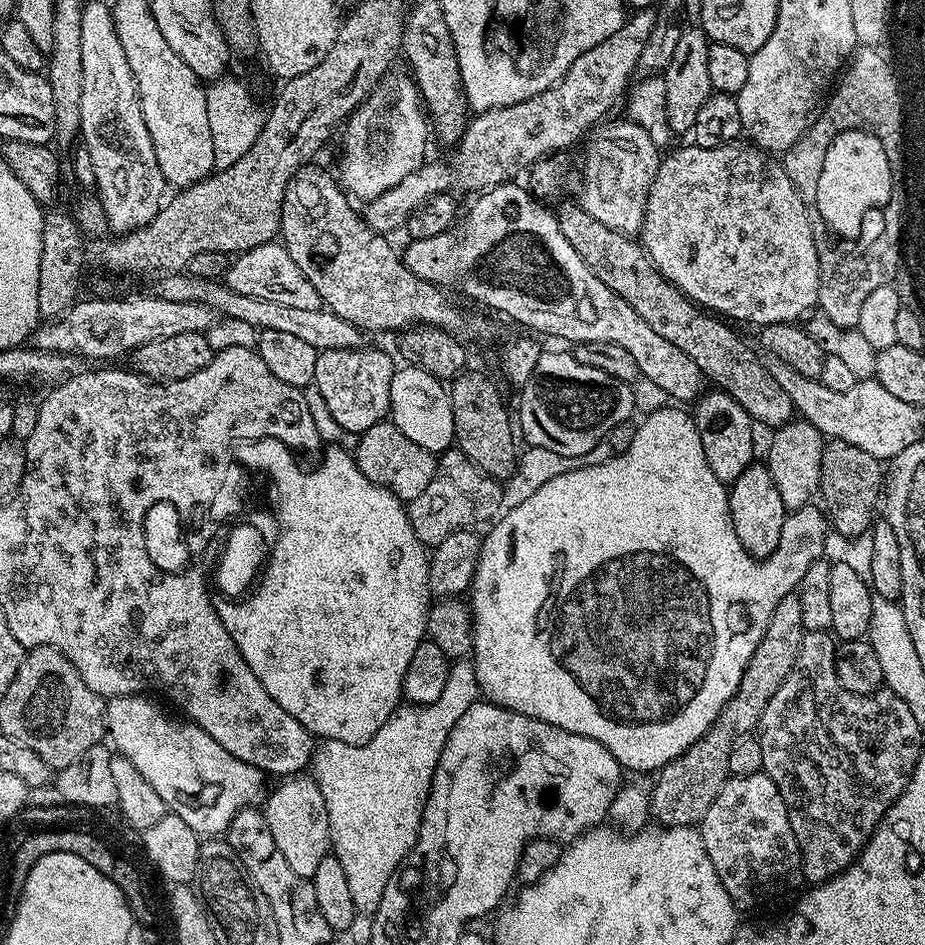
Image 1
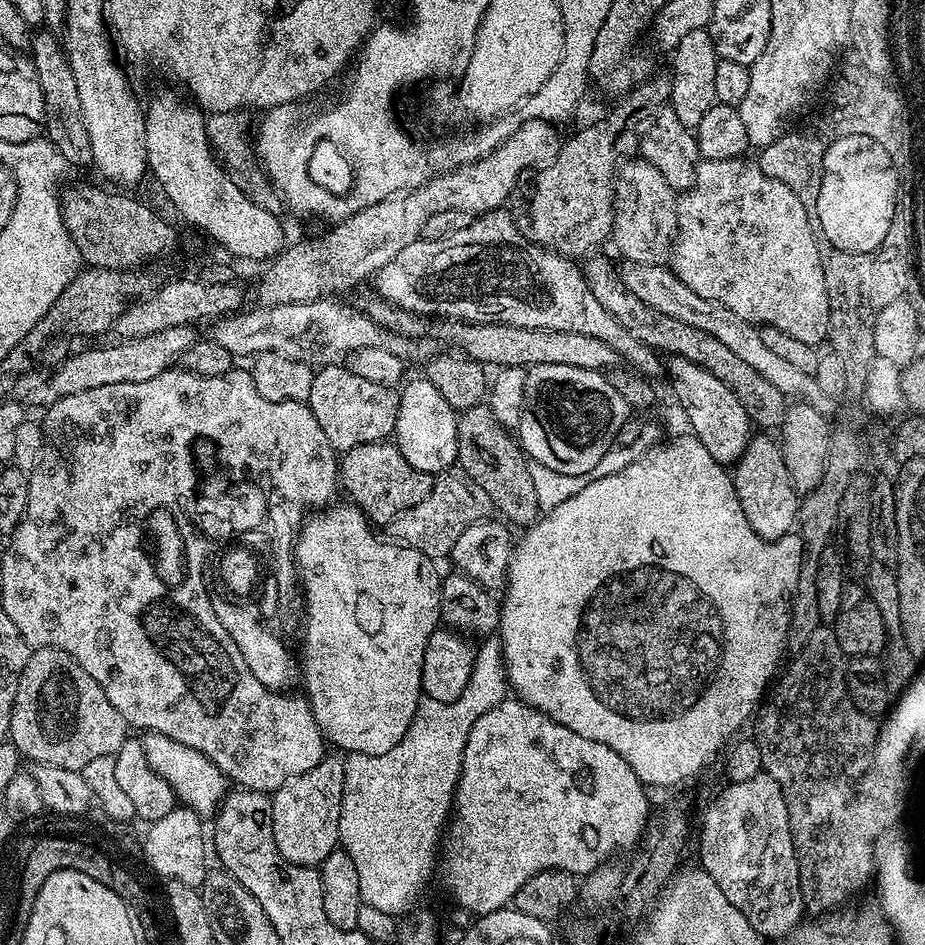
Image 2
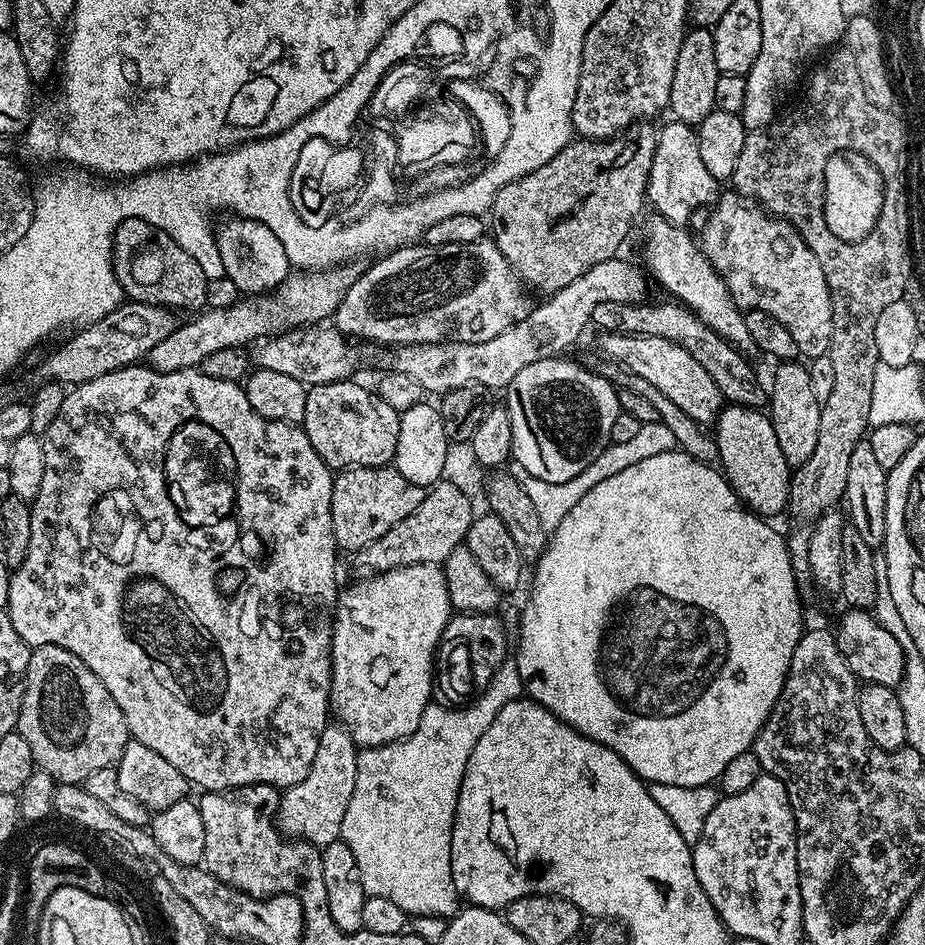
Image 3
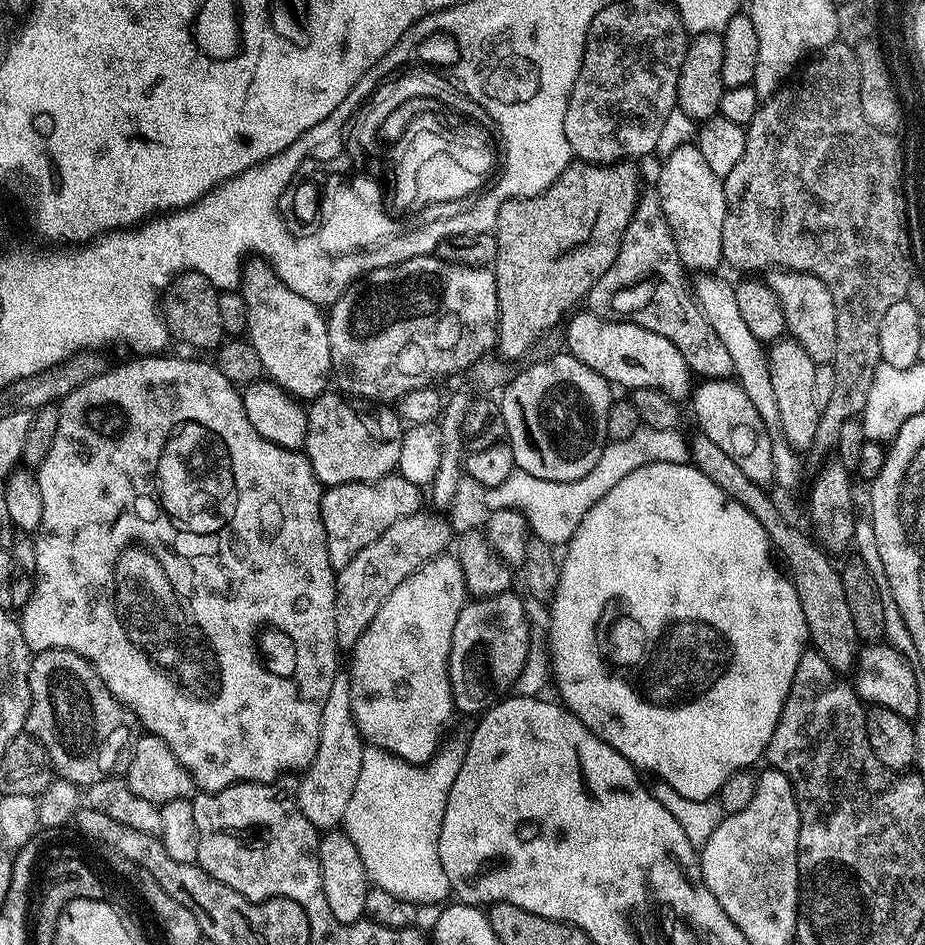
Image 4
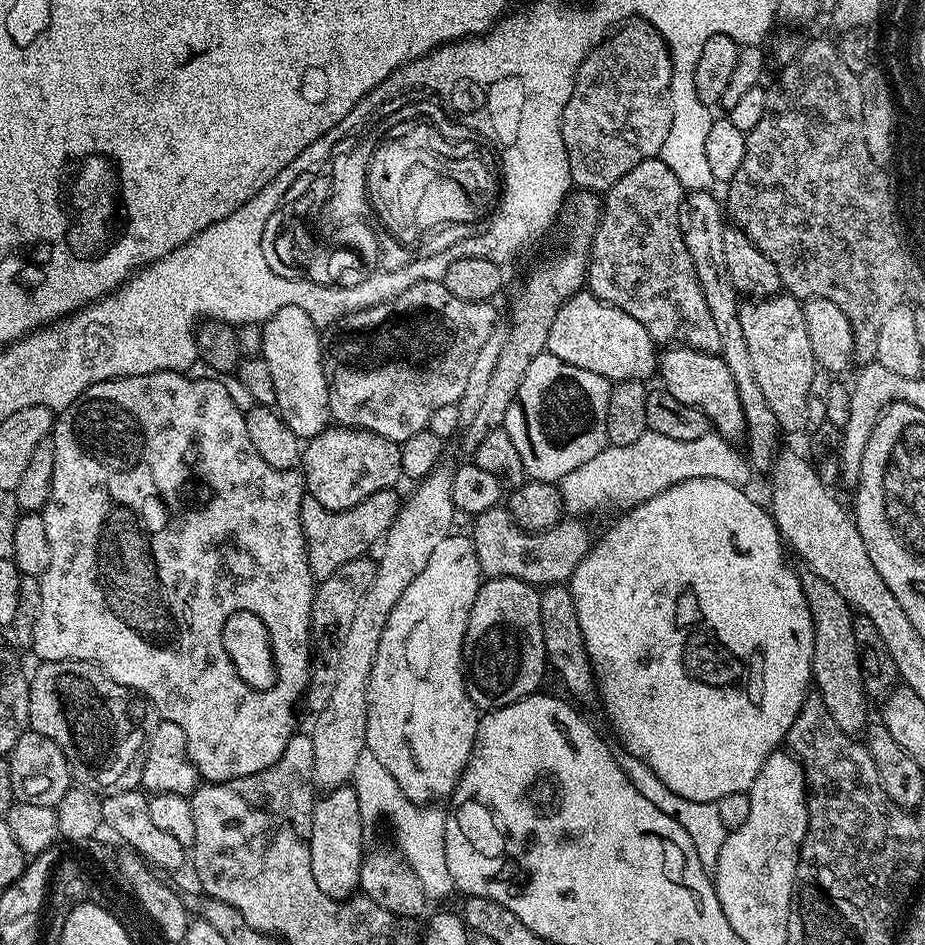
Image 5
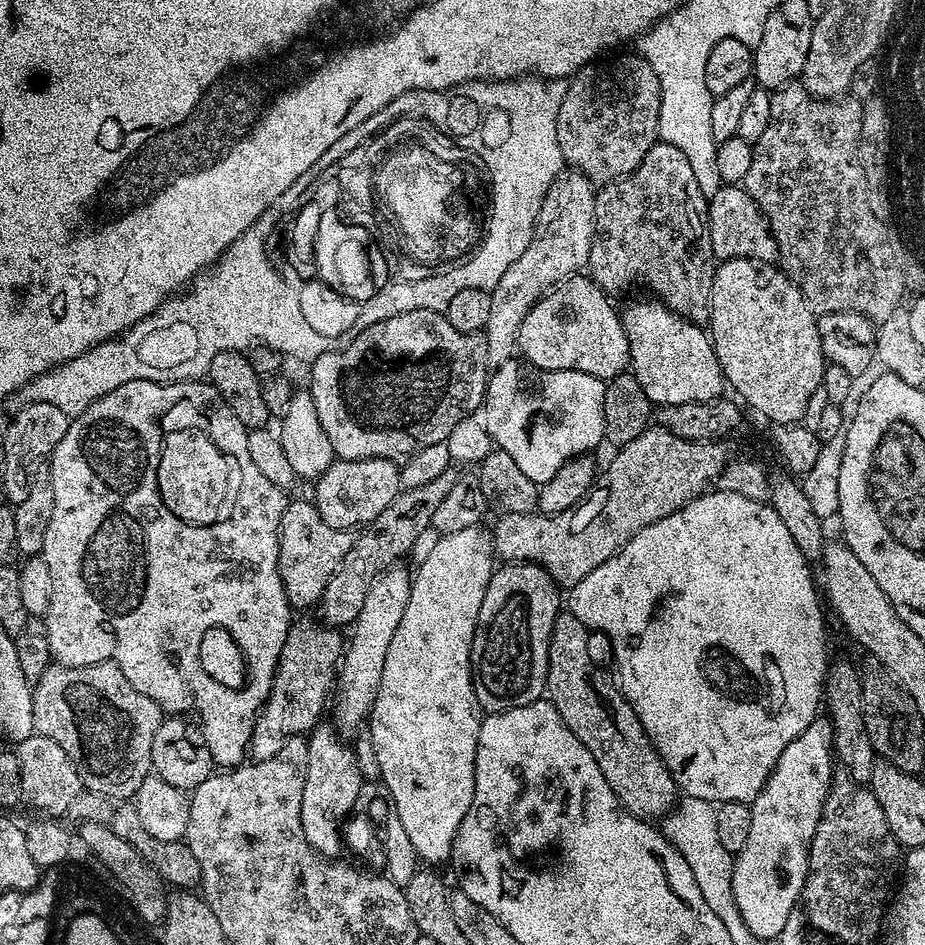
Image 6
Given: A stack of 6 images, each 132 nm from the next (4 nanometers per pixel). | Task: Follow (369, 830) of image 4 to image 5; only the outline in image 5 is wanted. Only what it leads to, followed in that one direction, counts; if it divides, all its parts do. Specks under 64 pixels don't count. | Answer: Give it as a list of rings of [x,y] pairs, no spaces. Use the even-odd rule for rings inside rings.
[[[367,750],[358,754],[350,786],[358,794],[358,810],[365,825],[372,826],[375,820],[388,820],[396,835],[396,844],[400,847],[399,855],[418,874],[418,882],[422,882],[425,897],[429,901],[440,900],[454,892],[450,866],[446,866],[445,809],[440,806],[421,806],[406,798],[406,794],[402,794],[402,786],[394,782],[394,774],[390,774],[390,770],[386,770],[386,766],[382,766],[382,762],[378,762],[378,758],[374,758],[374,754]]]

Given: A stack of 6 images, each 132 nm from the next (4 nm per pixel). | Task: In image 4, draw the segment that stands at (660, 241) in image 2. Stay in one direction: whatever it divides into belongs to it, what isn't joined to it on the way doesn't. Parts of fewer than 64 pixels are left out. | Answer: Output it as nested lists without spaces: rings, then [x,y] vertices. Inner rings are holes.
[[[704,278],[699,285],[695,285],[694,291],[697,300],[700,302],[700,309],[706,314],[710,326],[722,338],[722,343],[730,353],[730,359],[734,361],[732,376],[737,384],[746,390],[746,398],[750,398],[754,410],[762,418],[766,430],[772,439],[772,453],[774,454],[774,474],[772,479],[775,487],[796,488],[800,479],[804,476],[804,464],[800,461],[801,453],[790,446],[782,432],[782,417],[778,415],[778,401],[774,395],[774,385],[770,379],[770,366],[768,365],[768,353],[765,345],[754,334],[750,334],[746,322],[742,322],[742,314],[738,311],[738,301],[734,299],[735,287],[724,280],[712,280],[716,278]]]

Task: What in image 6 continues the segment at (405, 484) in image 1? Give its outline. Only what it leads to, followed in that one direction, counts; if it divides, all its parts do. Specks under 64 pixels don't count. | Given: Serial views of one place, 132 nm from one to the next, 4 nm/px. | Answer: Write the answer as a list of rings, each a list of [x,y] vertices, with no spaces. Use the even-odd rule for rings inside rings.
[[[289,499],[280,523],[280,545],[278,546],[278,566],[284,592],[293,609],[319,605],[320,595],[326,590],[332,575],[342,566],[346,550],[350,550],[354,536],[351,531],[326,526],[322,514],[318,514],[311,499]]]

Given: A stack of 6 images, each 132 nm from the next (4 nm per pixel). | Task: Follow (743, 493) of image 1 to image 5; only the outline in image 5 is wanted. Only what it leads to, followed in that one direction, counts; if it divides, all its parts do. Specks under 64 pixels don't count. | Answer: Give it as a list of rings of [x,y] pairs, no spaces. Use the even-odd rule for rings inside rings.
[[[683,346],[665,347],[658,356],[658,380],[664,391],[674,394],[678,402],[702,410],[709,425],[727,440],[736,442],[739,436],[741,439],[745,435],[742,398],[738,386],[734,386],[734,374],[730,374],[730,366],[726,366],[723,356]]]

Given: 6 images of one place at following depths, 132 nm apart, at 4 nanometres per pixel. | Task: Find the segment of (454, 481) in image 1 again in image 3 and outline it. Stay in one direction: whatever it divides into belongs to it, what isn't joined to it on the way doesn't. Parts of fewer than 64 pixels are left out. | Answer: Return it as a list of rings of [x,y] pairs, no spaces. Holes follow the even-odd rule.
[[[437,482],[425,491],[422,506],[414,510],[402,522],[390,526],[382,538],[378,538],[370,546],[366,546],[360,552],[355,553],[354,560],[357,560],[364,568],[369,568],[369,573],[388,572],[392,568],[405,568],[411,564],[439,564],[443,565],[446,558],[450,558],[450,550],[461,547],[465,543],[468,531],[474,519],[474,500],[467,496],[458,486],[447,482]]]

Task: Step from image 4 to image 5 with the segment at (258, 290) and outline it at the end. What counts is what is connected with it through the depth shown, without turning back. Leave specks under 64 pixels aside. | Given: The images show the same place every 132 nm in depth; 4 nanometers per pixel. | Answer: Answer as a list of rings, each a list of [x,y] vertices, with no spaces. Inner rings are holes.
[[[297,304],[282,306],[282,310],[263,321],[262,327],[262,355],[266,366],[270,366],[270,374],[274,374],[274,407],[286,426],[290,426],[301,441],[307,442],[330,424],[321,329]]]

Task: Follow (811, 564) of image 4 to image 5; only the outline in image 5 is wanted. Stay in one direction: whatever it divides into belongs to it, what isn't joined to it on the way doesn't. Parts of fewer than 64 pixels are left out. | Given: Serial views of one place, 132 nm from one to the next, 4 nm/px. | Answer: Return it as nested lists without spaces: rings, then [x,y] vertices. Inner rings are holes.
[[[811,570],[801,575],[800,581],[814,622],[812,678],[815,691],[843,732],[863,733],[870,723],[870,717],[868,717],[870,701],[862,682],[860,644],[854,638],[854,622],[857,617],[846,602],[846,598],[842,598],[842,594],[838,594],[838,590],[830,586],[830,582],[816,576]]]

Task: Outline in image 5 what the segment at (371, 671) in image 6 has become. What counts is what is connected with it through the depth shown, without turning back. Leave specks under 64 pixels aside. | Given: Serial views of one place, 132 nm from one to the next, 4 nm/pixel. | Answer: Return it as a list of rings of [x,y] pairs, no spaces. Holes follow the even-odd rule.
[[[438,466],[430,475],[425,476],[417,483],[417,488],[412,496],[405,499],[401,505],[399,514],[391,524],[390,530],[382,541],[380,556],[377,557],[375,578],[370,584],[366,595],[358,602],[354,619],[350,622],[349,633],[343,639],[339,648],[338,658],[338,682],[334,682],[334,694],[330,694],[330,702],[322,711],[315,713],[310,729],[310,735],[314,742],[314,781],[321,784],[321,789],[338,788],[347,785],[354,774],[354,766],[358,762],[358,754],[366,750],[364,739],[366,738],[366,718],[368,717],[368,683],[370,682],[370,670],[374,666],[374,658],[378,654],[378,645],[381,642],[382,632],[386,621],[390,618],[390,612],[402,598],[402,593],[414,578],[426,568],[430,555],[434,554],[435,547],[451,535],[452,524],[456,509],[453,506],[451,469]]]

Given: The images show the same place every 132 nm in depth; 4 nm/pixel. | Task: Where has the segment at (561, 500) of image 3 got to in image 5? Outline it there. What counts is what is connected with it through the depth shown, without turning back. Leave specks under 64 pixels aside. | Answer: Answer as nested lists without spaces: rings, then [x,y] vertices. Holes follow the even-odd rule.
[[[709,430],[706,434],[702,434],[702,438],[693,440],[666,438],[666,434],[647,431],[642,434],[642,438],[630,442],[630,446],[608,444],[598,454],[594,454],[590,462],[582,462],[578,470],[570,470],[570,474],[566,474],[558,481],[564,511],[572,518],[588,518],[591,512],[596,512],[599,508],[623,509],[625,506],[635,506],[644,500],[654,498],[654,494],[666,490],[671,484],[686,482],[690,478],[718,478],[718,482],[747,485],[748,472],[750,473],[748,458],[736,447],[733,441],[727,440],[715,430]]]

